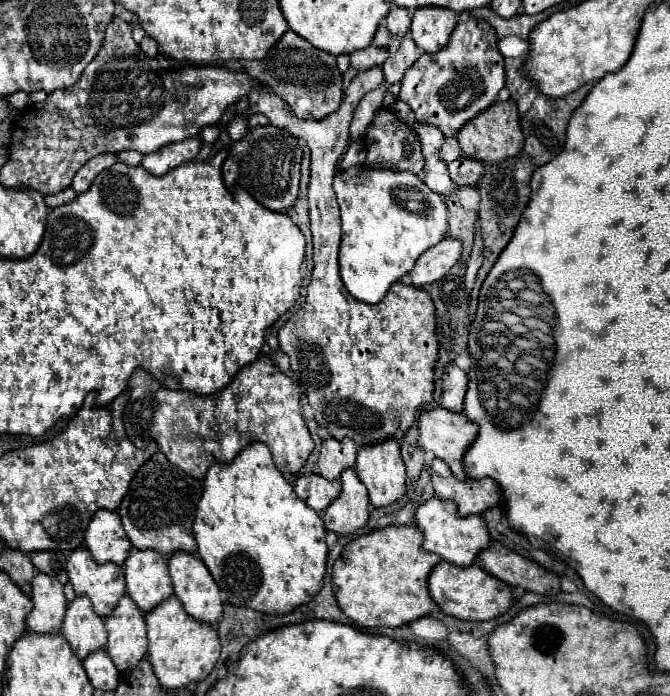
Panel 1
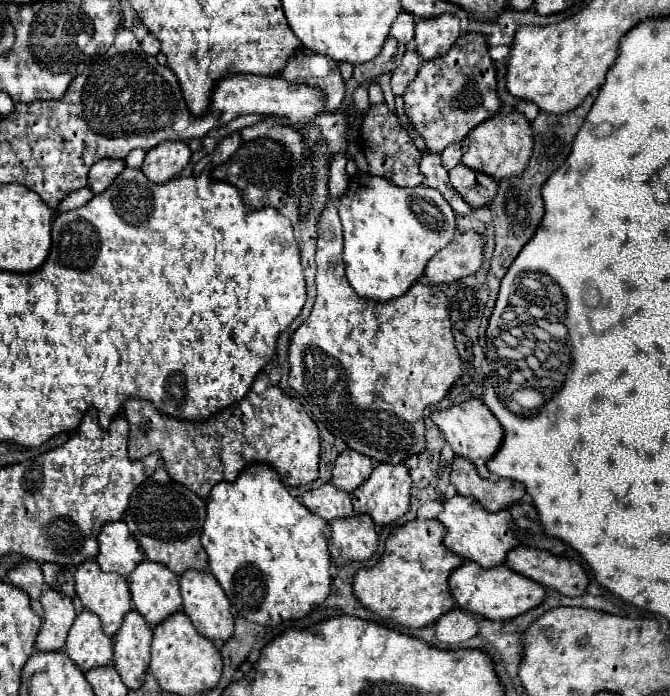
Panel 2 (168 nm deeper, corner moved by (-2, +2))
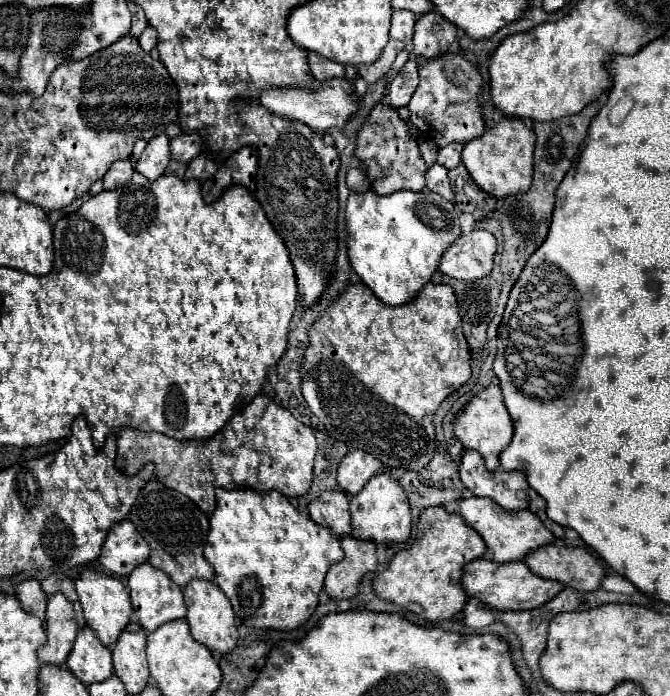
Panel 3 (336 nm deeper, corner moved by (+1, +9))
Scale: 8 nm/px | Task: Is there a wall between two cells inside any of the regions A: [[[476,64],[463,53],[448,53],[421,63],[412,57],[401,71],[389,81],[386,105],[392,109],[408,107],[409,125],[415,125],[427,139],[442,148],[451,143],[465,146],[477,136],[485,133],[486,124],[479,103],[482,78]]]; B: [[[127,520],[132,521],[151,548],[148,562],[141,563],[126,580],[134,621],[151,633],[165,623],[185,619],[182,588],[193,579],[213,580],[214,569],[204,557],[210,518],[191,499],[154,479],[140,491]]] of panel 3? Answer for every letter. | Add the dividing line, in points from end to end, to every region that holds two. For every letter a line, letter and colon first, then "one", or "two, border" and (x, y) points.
A: two, border (419, 63), (417, 66), (418, 84), (410, 97), (408, 106)
B: two, border (148, 563), (156, 568), (161, 568), (182, 587)

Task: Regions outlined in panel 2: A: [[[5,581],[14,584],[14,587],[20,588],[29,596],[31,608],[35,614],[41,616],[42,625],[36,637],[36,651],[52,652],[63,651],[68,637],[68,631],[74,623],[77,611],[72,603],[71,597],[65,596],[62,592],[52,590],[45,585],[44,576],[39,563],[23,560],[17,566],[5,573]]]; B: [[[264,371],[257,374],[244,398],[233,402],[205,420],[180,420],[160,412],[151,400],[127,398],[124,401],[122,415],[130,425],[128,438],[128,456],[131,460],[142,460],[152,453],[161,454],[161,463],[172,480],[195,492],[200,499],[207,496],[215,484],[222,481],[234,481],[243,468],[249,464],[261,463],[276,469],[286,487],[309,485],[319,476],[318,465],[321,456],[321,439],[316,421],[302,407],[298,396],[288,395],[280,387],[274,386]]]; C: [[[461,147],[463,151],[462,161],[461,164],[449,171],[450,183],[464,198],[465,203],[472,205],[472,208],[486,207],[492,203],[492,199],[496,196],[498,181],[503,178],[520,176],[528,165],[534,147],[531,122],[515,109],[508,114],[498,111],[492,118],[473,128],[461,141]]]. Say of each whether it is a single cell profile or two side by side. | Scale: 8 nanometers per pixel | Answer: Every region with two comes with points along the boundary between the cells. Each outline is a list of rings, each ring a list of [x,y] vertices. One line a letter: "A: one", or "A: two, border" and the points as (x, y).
A: two, border (46, 586), (39, 595), (42, 617)
B: one
C: two, border (461, 164), (463, 163), (470, 168), (486, 172), (497, 181)

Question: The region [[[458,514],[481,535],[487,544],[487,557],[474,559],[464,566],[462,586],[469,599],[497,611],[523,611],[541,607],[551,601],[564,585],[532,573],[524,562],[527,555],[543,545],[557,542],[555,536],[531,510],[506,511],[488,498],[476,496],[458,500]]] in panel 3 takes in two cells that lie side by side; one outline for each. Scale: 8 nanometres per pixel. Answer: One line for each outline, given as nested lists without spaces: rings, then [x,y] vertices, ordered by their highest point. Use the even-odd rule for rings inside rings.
[[[476,496],[458,500],[458,514],[463,517],[465,523],[470,525],[481,535],[487,544],[487,558],[499,563],[510,561],[524,561],[527,555],[543,545],[557,542],[555,536],[543,525],[541,519],[531,510],[506,511],[488,498]]]
[[[487,557],[474,559],[464,566],[462,586],[469,599],[478,600],[490,609],[502,612],[536,609],[551,601],[564,589],[559,581],[544,579],[532,573],[524,561],[499,563],[488,560]]]

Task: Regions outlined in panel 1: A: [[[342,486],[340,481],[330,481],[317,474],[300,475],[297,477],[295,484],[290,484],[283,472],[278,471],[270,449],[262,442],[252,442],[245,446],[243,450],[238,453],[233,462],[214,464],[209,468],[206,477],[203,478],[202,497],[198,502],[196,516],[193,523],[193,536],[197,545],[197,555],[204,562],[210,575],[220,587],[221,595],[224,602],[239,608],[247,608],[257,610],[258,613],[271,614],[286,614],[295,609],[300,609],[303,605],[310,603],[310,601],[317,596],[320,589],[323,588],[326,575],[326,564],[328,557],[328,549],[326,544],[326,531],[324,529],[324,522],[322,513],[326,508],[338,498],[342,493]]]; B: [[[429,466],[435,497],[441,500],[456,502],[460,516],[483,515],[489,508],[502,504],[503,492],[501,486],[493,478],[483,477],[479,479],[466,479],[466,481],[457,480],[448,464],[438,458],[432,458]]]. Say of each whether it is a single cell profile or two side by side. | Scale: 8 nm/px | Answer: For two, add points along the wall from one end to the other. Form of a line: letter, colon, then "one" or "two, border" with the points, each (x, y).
A: two, border (293, 485), (294, 492), (309, 507), (321, 514)
B: one

